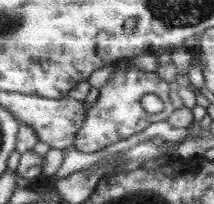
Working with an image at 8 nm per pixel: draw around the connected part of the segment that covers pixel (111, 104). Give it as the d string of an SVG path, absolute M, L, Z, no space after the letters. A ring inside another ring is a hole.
M124 59L118 60L114 64L114 73L100 87L97 100L87 110L85 122L80 126L80 130L76 132L72 149L80 151L80 153L96 153L96 151L102 151L108 145L114 145L117 141L134 135L134 133L144 131L152 123L167 121L168 117L175 110L172 106L173 102L168 96L168 84L167 81L161 79L155 72L140 70L134 66L127 66ZM146 93L154 93L154 95L162 99L164 104L163 111L151 115L140 106L140 99Z

